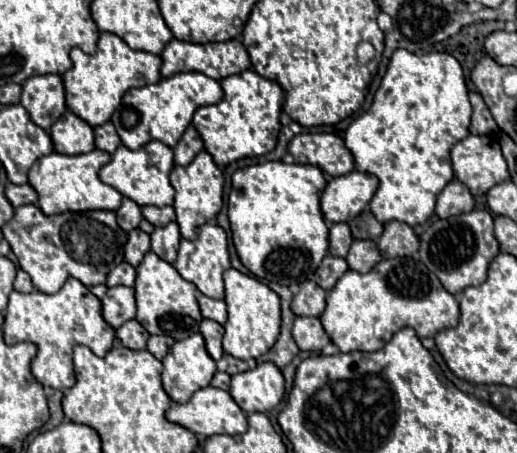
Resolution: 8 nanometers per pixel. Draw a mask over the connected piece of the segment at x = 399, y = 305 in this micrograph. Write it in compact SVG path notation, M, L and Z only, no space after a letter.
M397 257L383 259L365 275L347 271L329 291L327 307L319 319L341 353L379 351L403 327L413 327L419 339L455 327L459 323L459 303L421 261Z

